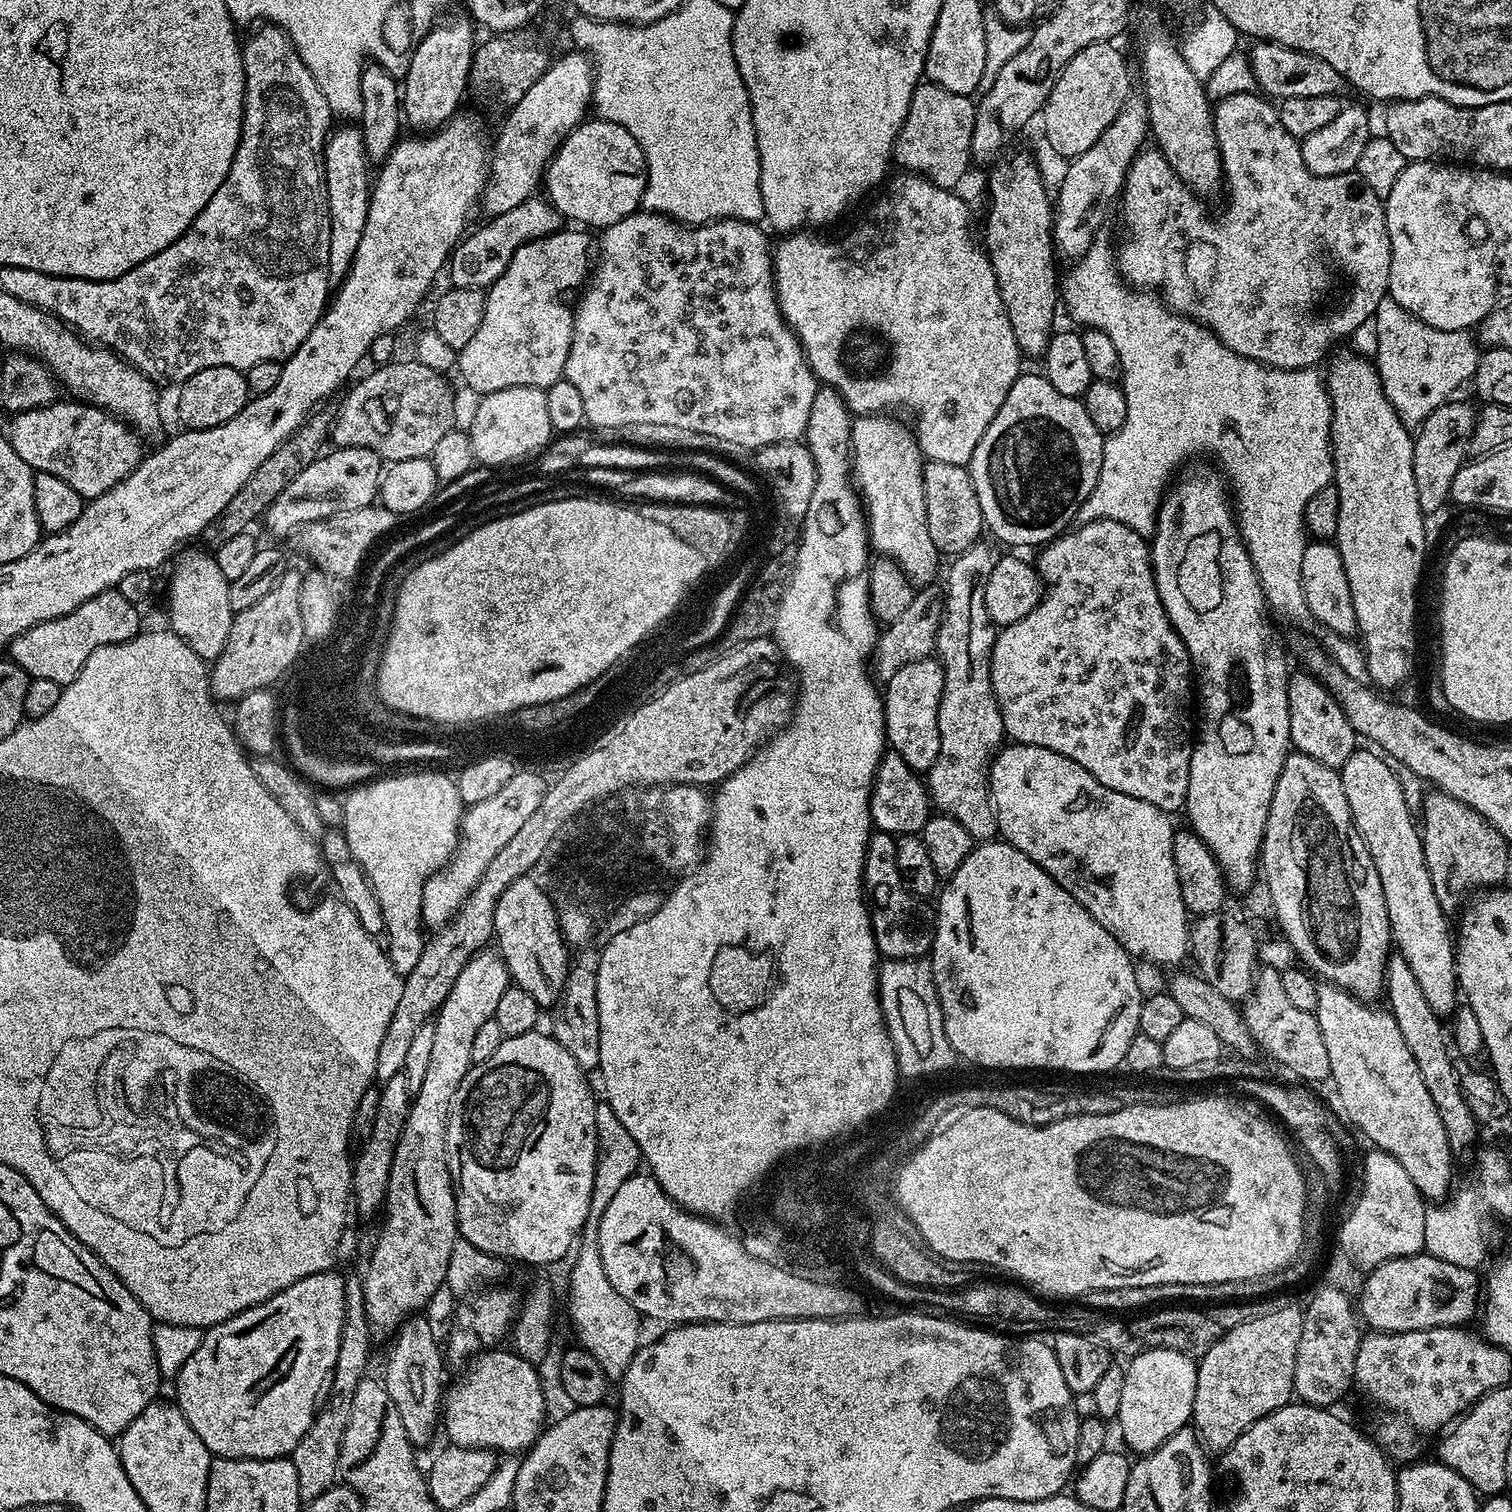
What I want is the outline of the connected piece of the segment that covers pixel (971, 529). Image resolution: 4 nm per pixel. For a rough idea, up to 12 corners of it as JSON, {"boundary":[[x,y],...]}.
{"boundary":[[928,460],[930,538],[955,558],[985,527],[971,471]]}

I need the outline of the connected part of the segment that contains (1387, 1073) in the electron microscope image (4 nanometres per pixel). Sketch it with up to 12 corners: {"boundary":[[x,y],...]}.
{"boundary":[[1320,984],[1347,1123],[1428,1202],[1453,1191],[1442,1118],[1383,1007]]}

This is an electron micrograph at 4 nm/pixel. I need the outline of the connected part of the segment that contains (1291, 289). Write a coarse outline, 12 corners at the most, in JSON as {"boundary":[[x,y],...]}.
{"boundary":[[1217,99],[1215,220],[1155,147],[1118,200],[1125,284],[1311,369],[1386,298],[1384,200]]}

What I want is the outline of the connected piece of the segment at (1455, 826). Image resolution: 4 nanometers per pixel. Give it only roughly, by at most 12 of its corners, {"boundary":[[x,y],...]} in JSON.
{"boundary":[[1432,790],[1426,870],[1446,914],[1505,883],[1509,841],[1478,810]]}

